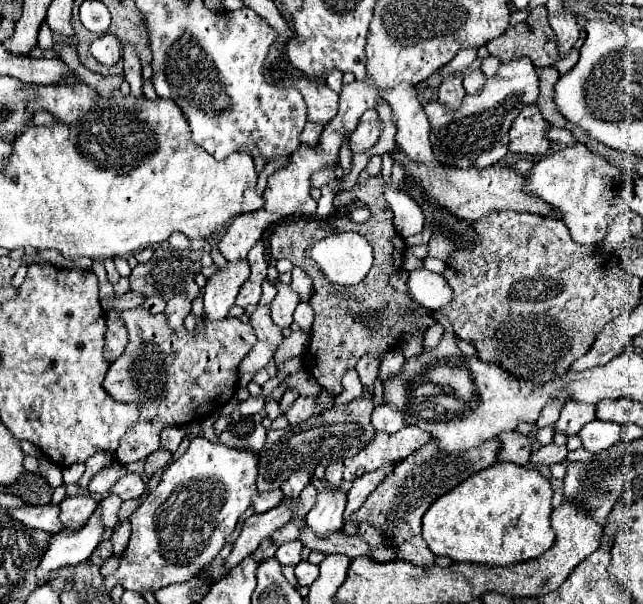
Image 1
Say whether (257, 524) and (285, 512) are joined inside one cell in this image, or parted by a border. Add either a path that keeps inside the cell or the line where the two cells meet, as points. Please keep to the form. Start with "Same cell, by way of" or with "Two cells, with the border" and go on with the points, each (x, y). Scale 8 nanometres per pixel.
Same cell, by way of (272, 523)

